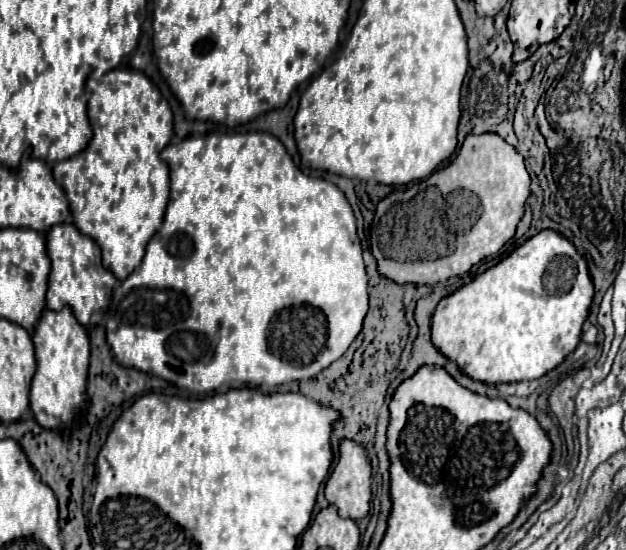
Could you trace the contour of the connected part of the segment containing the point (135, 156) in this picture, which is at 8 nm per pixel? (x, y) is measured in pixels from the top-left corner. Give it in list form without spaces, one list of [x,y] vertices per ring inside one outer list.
[[[114,69],[104,75],[90,75],[86,81],[86,99],[94,137],[80,157],[54,163],[52,173],[70,201],[74,225],[98,243],[104,269],[112,271],[120,281],[124,281],[142,263],[148,239],[156,235],[164,221],[170,181],[168,165],[158,155],[170,143],[174,133],[172,111],[168,101],[148,81],[148,77],[134,69]]]

